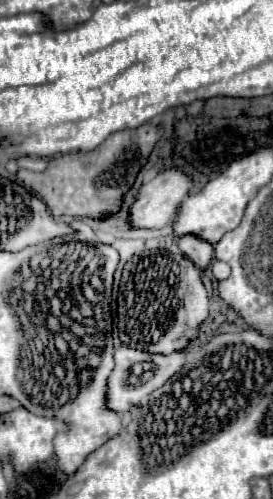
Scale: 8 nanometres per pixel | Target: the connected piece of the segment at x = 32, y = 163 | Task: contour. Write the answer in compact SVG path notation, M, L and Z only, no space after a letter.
M25 157L17 161L23 169L31 169L31 171L45 171L47 169L47 161L45 159L37 159L37 157Z

